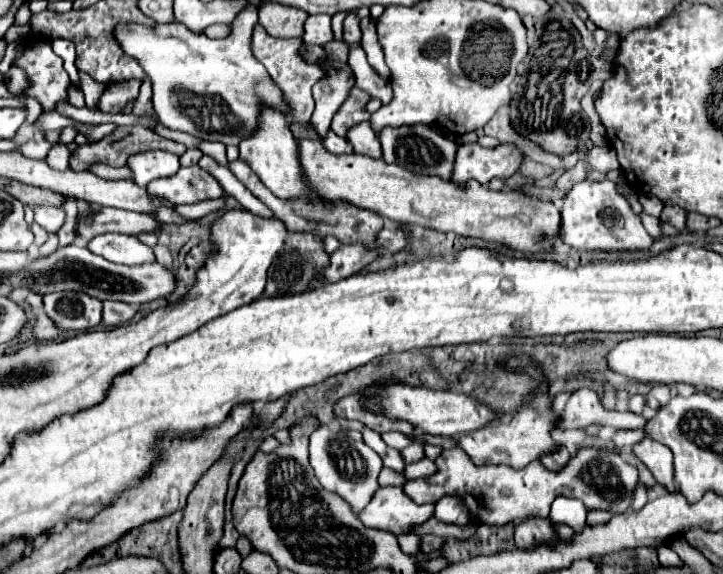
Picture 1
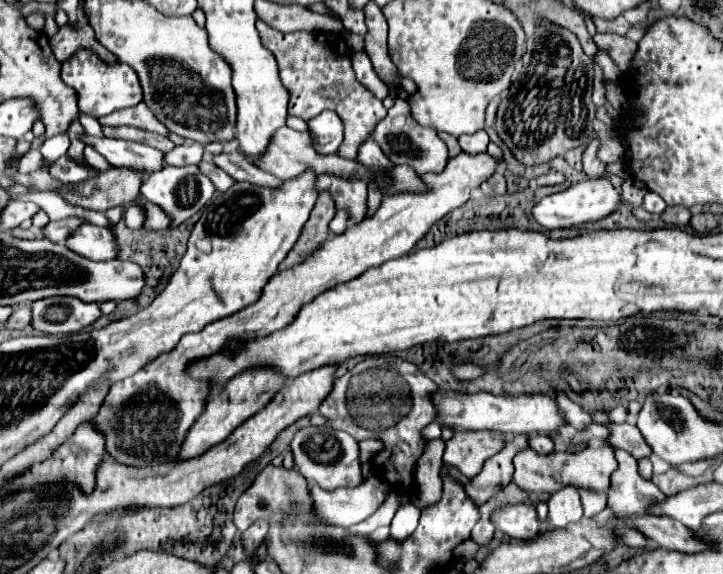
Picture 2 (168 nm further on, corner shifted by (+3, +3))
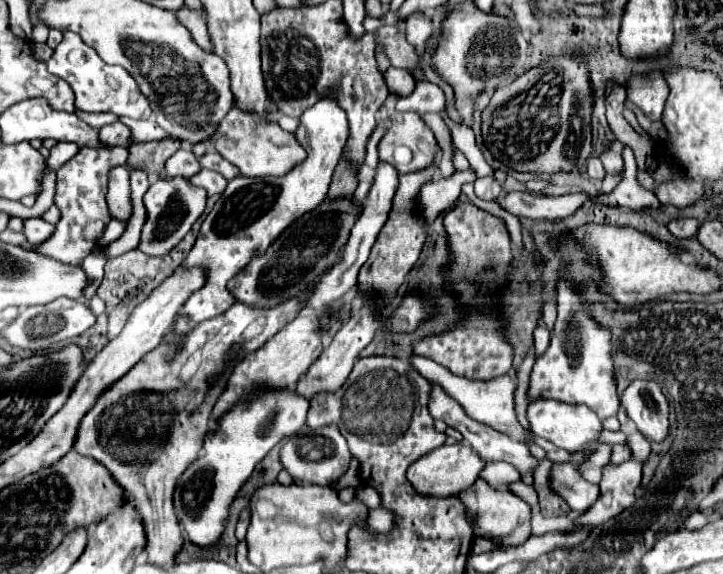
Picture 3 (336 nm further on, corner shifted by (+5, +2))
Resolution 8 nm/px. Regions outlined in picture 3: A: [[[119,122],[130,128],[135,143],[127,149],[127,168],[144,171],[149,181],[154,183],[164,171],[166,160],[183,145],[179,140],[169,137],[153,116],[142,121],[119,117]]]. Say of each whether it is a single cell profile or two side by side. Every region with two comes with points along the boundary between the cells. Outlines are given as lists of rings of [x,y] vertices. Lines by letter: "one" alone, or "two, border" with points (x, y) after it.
A: two, border (168, 137), (151, 140), (135, 143)

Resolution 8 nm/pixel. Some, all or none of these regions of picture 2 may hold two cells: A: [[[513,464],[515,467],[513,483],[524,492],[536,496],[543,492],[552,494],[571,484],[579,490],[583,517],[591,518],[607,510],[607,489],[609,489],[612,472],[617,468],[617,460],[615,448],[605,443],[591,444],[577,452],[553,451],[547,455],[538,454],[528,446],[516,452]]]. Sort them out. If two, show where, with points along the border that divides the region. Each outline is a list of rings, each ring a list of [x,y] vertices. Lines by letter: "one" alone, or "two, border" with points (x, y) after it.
A: two, border (579, 490), (582, 487), (587, 487), (606, 492)

